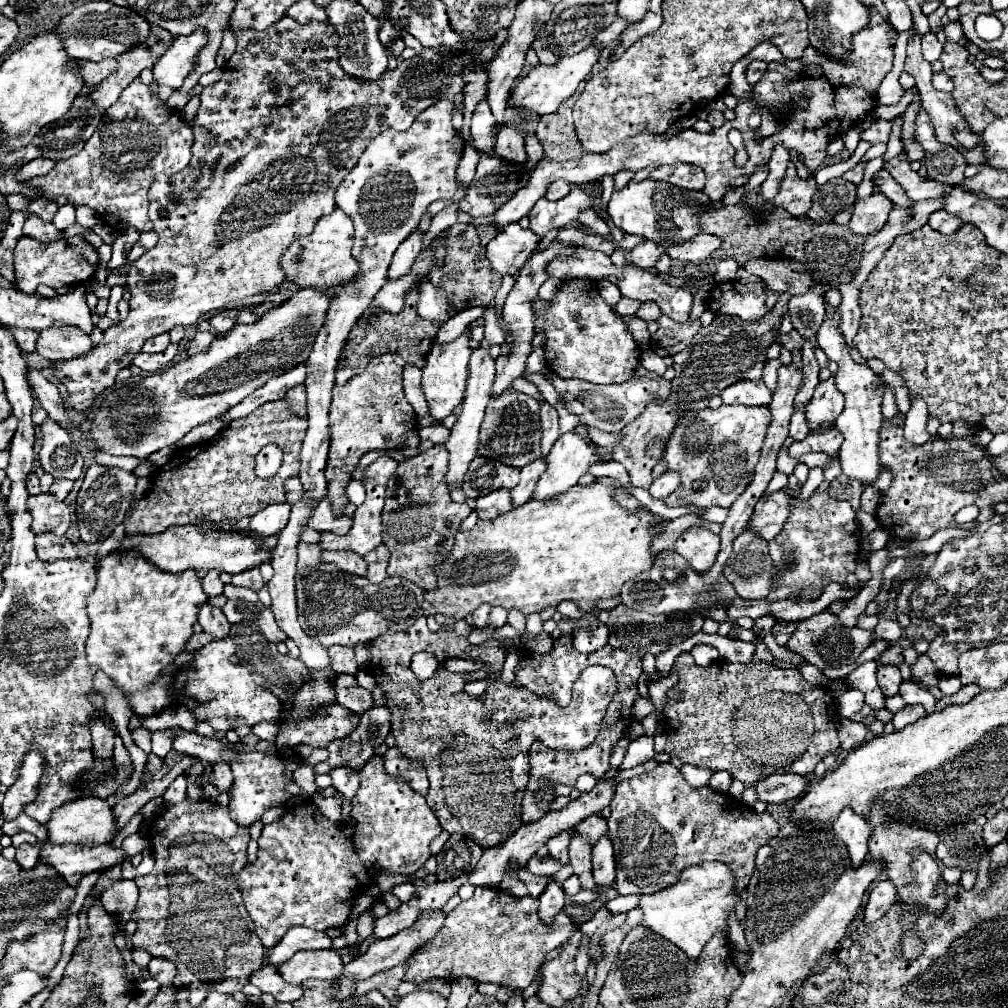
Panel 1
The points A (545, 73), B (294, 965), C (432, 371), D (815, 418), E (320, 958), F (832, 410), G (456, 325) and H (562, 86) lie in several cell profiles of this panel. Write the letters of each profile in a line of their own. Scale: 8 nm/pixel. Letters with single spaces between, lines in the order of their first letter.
A H
B E
C
D F
G

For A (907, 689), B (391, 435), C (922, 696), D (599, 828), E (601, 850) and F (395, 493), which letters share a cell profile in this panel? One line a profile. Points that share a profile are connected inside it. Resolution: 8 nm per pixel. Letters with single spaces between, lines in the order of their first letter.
A C
B
D
E
F

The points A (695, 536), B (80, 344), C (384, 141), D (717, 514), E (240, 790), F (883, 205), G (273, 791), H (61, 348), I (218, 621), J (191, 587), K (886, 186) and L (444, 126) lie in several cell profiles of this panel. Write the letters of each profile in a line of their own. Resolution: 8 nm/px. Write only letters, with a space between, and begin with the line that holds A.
A
B H
C L
D
E G
F
I
J
K

